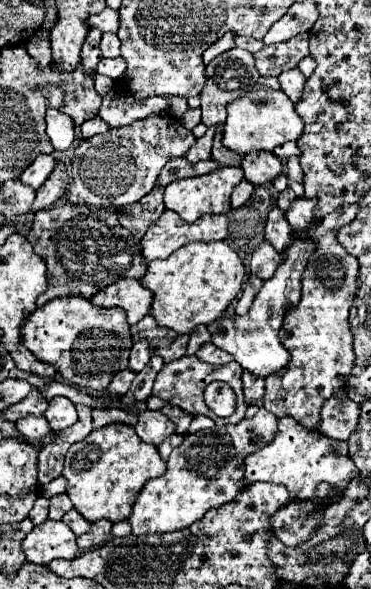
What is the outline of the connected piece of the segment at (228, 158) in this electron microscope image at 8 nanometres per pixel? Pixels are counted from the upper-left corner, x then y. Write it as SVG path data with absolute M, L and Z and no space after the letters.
M218 125L216 137L214 137L214 147L212 147L212 159L218 161L220 165L238 165L242 157L222 145L222 125Z

